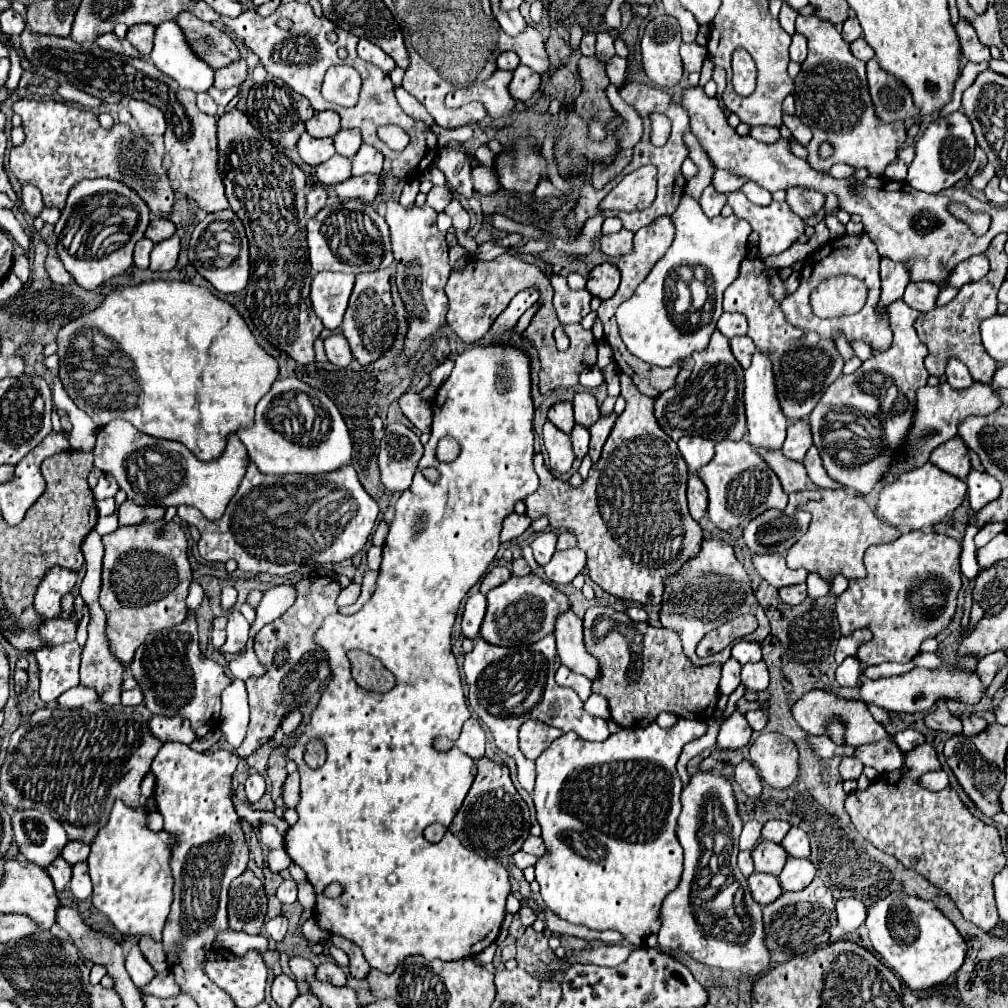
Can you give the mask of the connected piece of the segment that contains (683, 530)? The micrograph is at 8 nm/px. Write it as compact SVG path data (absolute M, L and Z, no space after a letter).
M620 374L620 386L622 396L626 398L626 410L618 416L612 434L602 448L602 456L596 464L592 464L588 478L582 482L582 486L572 488L570 482L554 478L542 462L542 454L536 454L534 470L540 478L540 486L524 500L528 508L526 514L532 520L544 514L550 518L550 526L564 530L570 528L578 538L578 548L586 552L590 580L596 582L602 590L640 604L660 604L664 578L676 574L676 570L680 570L680 566L688 558L692 558L696 550L700 550L700 542L704 536L702 528L698 526L698 522L692 520L686 506L686 462L678 452L676 442L660 430L652 414L652 398L640 394L626 374Z

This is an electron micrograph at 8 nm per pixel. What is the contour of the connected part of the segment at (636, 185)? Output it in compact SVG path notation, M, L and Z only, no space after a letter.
M642 166L628 176L604 198L604 210L642 210L656 197L657 169Z

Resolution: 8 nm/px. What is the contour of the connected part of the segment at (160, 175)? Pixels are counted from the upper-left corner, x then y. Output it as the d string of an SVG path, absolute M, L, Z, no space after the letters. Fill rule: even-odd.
M20 98L12 110L22 118L26 140L10 150L10 170L22 184L30 182L40 188L44 206L62 210L68 190L84 178L112 178L136 190L152 214L168 218L174 204L174 190L168 174L162 170L162 156L156 154L144 136L138 136L126 124L114 124L106 130L92 110L62 100L38 102Z

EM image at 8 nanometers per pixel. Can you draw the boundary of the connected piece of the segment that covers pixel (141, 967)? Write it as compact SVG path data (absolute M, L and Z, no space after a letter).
M132 946L130 952L128 952L128 956L126 956L126 970L128 970L128 974L130 974L130 978L132 978L132 982L136 986L148 984L156 975L152 966L146 962L146 958L140 952L138 946Z

